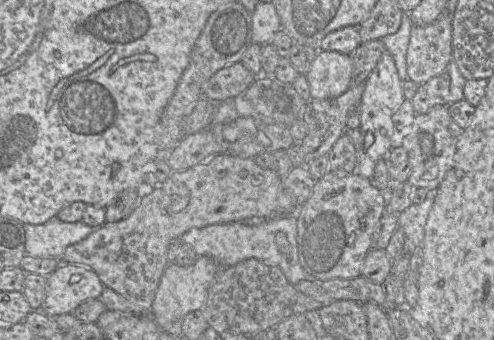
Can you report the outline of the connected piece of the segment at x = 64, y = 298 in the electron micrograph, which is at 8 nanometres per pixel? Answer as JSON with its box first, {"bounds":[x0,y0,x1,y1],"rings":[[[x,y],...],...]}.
{"bounds":[34,263,104,316],"rings":[[[72,263],[61,264],[52,274],[50,274],[47,277],[46,292],[45,292],[43,304],[41,306],[41,310],[34,310],[34,311],[42,311],[42,312],[46,313],[49,316],[57,316],[57,315],[62,315],[62,314],[69,314],[69,313],[71,313],[71,311],[73,309],[75,309],[77,306],[79,306],[83,302],[88,301],[88,300],[92,300],[92,299],[98,299],[100,297],[100,295],[101,295],[101,292],[103,291],[103,288],[104,288],[104,285],[101,282],[100,278],[98,277],[96,272],[94,270],[92,270],[90,267],[84,266],[84,265],[72,264]]]}

